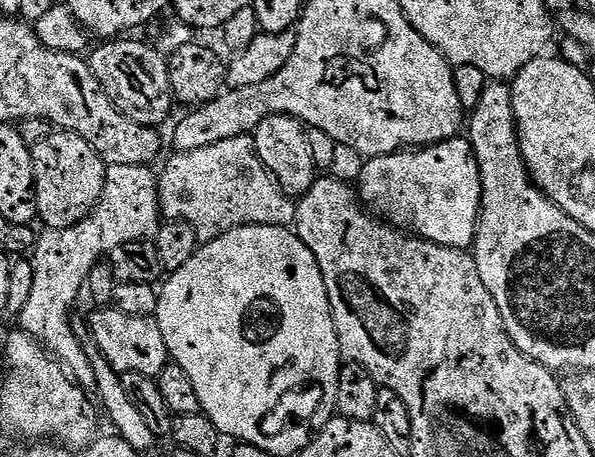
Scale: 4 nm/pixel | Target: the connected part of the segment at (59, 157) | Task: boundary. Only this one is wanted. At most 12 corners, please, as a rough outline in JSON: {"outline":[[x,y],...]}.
{"outline":[[73,133],[32,142],[35,213],[76,225],[96,202],[103,162]]}

